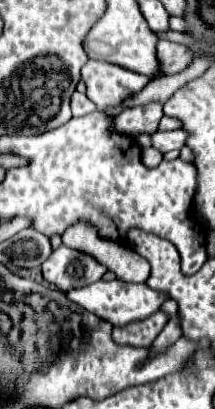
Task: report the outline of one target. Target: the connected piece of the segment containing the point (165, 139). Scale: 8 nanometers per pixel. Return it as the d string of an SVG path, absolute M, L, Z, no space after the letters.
M172 130L172 132L158 132L152 136L152 146L158 148L162 154L170 152L170 150L180 150L186 146L190 134L186 134L184 130Z

